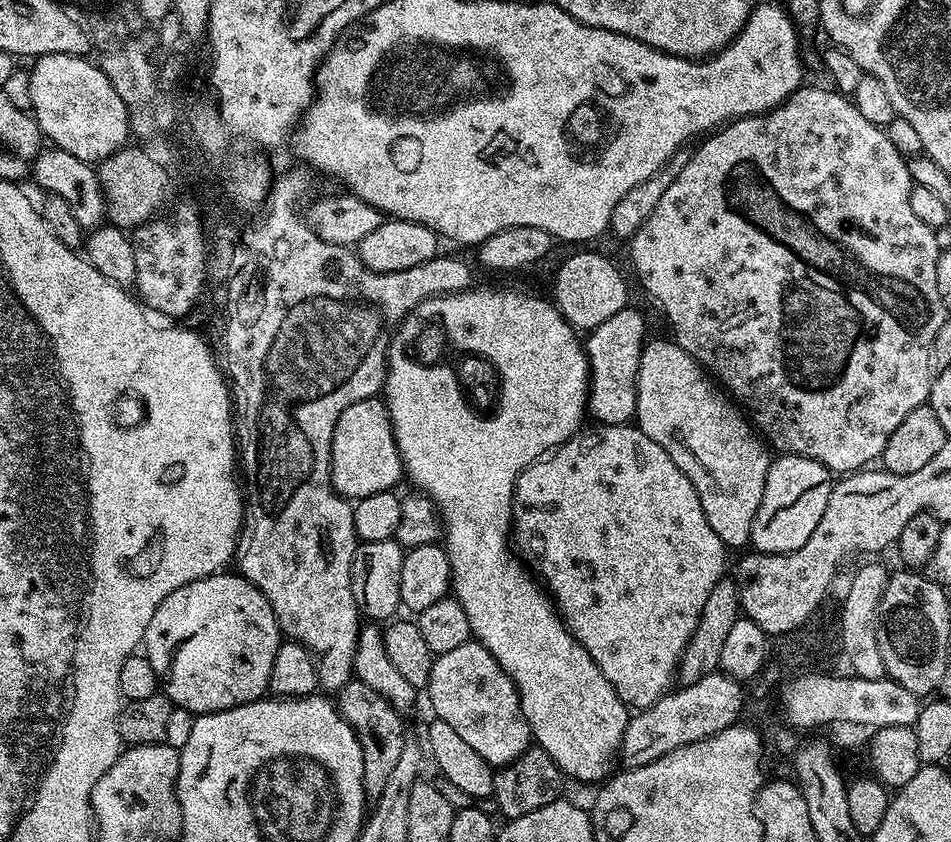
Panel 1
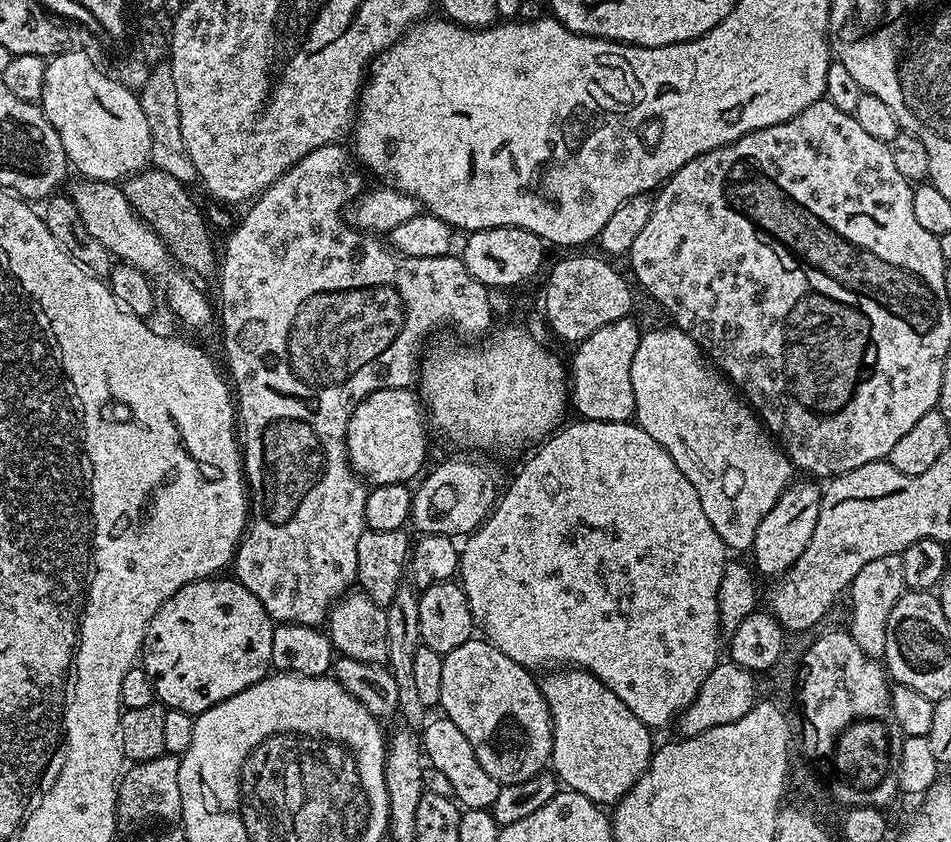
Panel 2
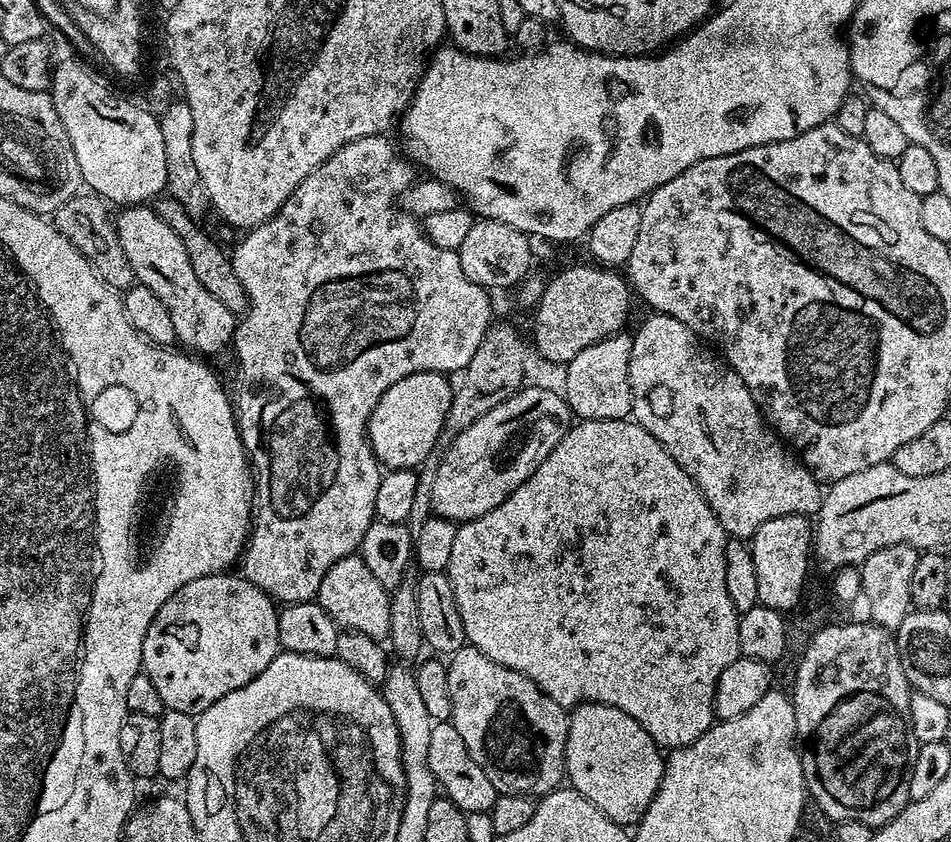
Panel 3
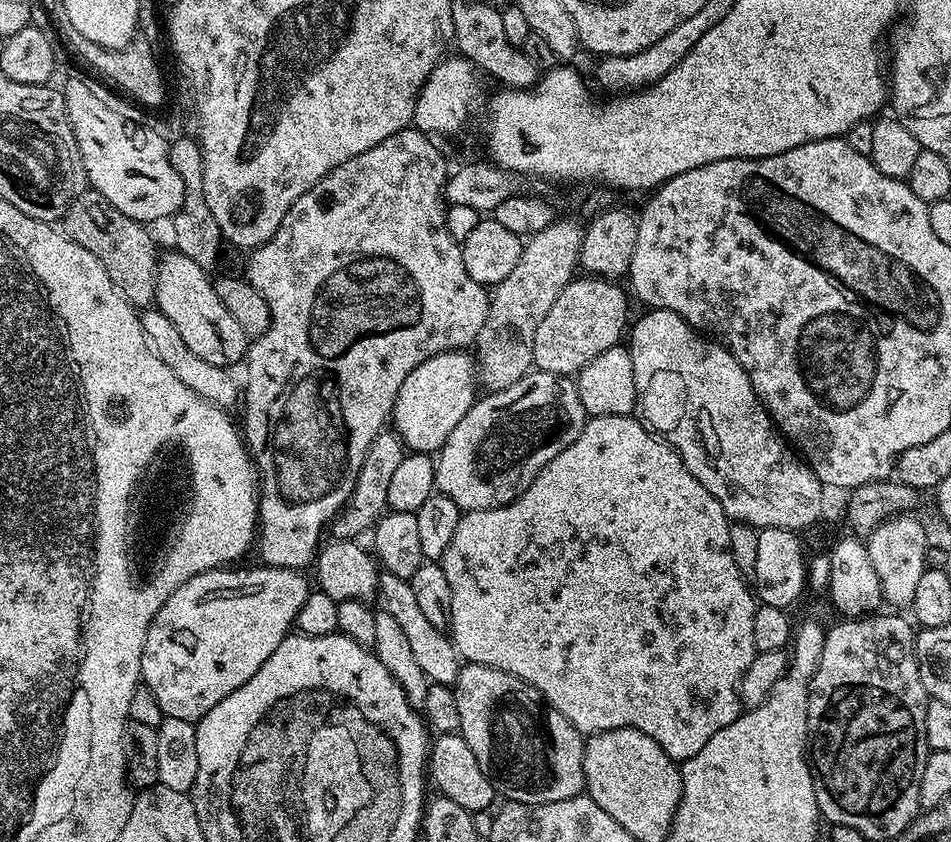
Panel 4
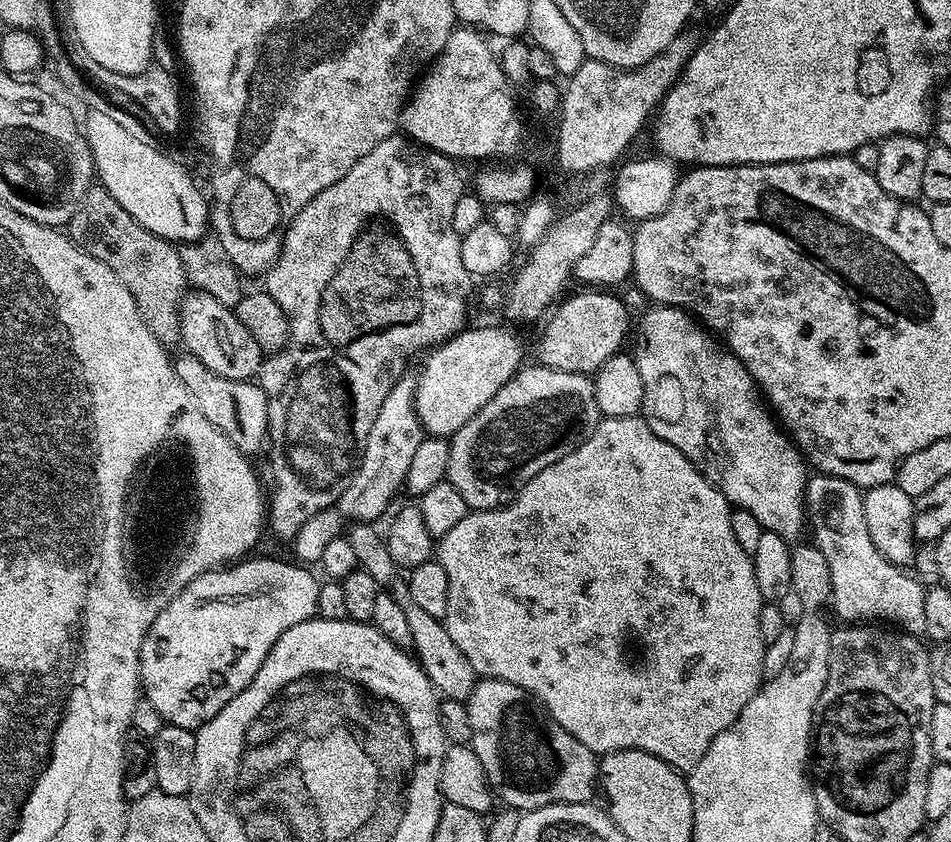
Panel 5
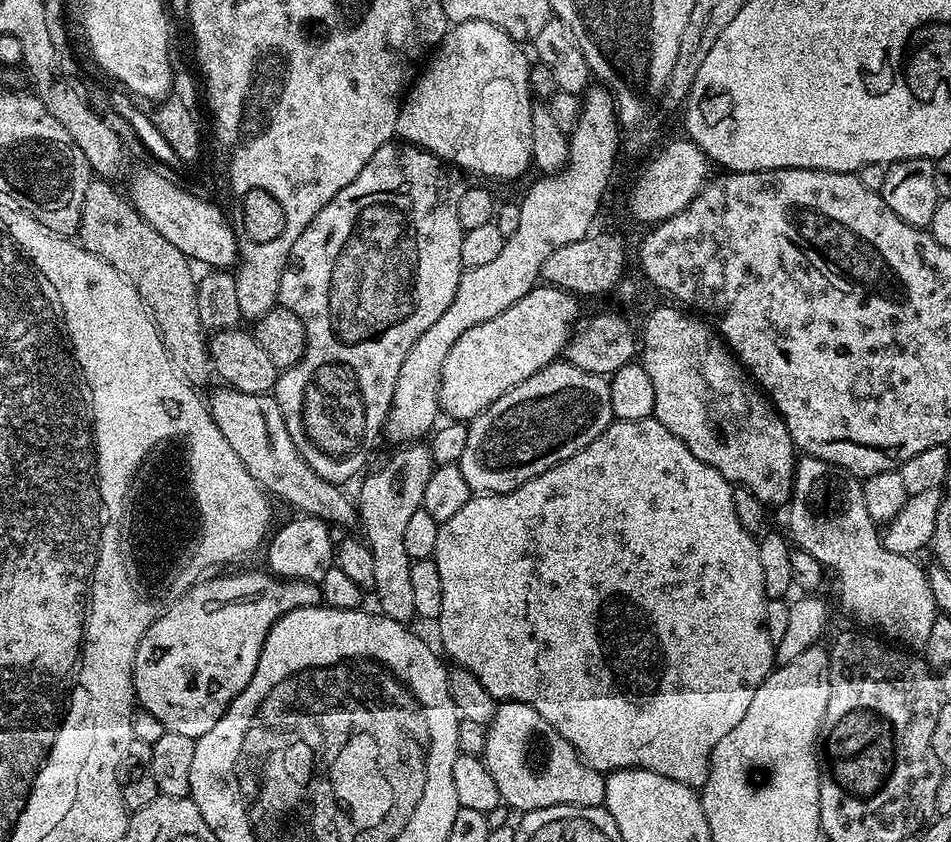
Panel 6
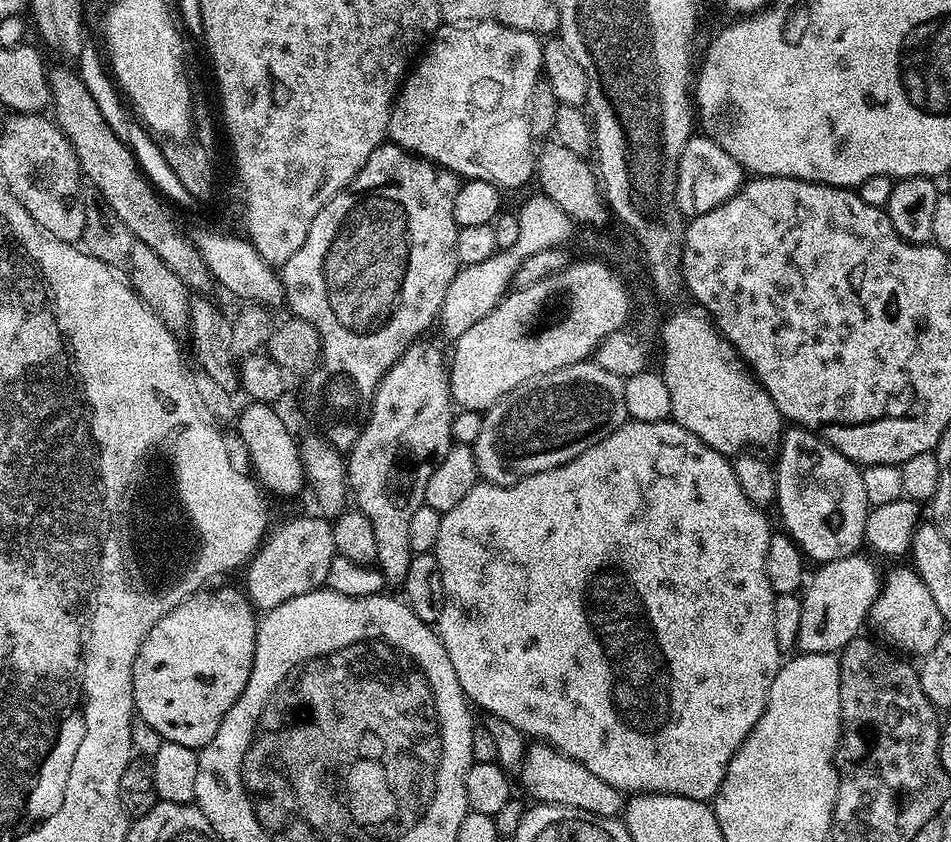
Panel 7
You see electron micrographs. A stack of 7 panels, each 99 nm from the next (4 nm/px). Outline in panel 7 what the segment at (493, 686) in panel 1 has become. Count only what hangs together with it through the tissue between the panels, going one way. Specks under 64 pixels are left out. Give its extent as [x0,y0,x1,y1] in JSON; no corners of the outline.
[518,742,626,817]

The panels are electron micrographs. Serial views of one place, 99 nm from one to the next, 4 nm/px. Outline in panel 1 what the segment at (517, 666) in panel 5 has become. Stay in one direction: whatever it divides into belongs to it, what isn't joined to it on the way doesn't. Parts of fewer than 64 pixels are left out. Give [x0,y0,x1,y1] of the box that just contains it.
[510,423,726,710]

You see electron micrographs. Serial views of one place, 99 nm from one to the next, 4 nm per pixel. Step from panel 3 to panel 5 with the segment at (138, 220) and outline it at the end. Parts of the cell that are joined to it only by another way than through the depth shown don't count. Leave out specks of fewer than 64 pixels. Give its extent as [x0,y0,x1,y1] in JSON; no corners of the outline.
[180,290,262,380]

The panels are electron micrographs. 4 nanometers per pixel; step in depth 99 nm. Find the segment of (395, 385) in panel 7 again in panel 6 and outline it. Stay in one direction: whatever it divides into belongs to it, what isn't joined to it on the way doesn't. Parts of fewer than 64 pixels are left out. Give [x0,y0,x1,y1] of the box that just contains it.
[358,443,434,624]

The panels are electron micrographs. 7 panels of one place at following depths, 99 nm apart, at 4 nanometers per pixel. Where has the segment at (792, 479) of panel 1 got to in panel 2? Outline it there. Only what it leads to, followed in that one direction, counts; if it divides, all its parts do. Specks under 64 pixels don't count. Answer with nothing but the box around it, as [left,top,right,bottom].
[751,478,821,578]

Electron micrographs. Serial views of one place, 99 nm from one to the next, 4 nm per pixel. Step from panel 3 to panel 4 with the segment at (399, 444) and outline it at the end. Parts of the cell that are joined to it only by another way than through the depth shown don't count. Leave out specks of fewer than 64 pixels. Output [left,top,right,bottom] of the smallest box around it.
[390,350,477,452]

